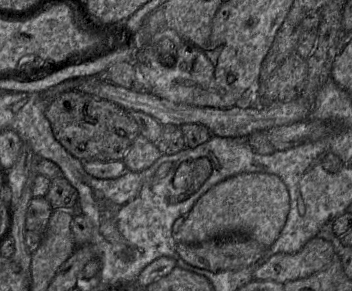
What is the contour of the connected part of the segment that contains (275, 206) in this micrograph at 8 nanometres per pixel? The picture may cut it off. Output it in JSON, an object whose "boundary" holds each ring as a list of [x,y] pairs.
{"boundary":[[[241,173],[216,184],[196,201],[175,233],[175,241],[195,244],[224,236],[246,235],[270,247],[283,230],[289,211],[289,192],[277,175]]]}

